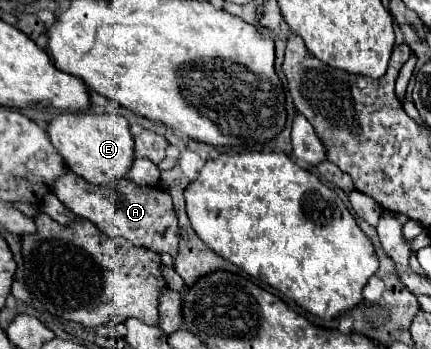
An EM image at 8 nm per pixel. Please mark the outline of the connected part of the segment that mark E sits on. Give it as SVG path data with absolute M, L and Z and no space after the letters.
M63 112L49 120L47 136L67 168L91 184L107 184L123 178L133 162L133 136L129 132L129 122L119 114Z

